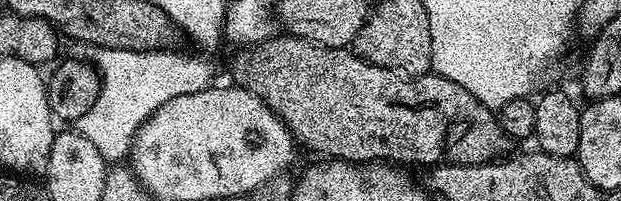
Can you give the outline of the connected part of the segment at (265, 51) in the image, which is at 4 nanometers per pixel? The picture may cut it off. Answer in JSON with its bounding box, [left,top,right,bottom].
[231,34,513,166]

